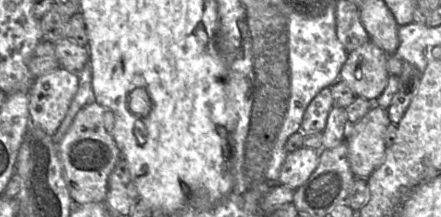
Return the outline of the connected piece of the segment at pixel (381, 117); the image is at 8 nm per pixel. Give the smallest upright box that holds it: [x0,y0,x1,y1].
[346,104,387,179]

